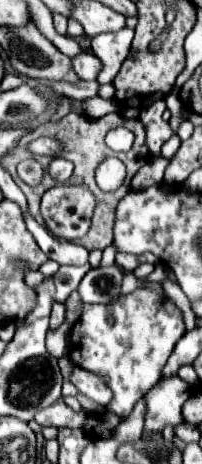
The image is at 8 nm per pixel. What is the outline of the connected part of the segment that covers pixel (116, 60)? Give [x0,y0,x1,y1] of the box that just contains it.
[91,26,133,84]

